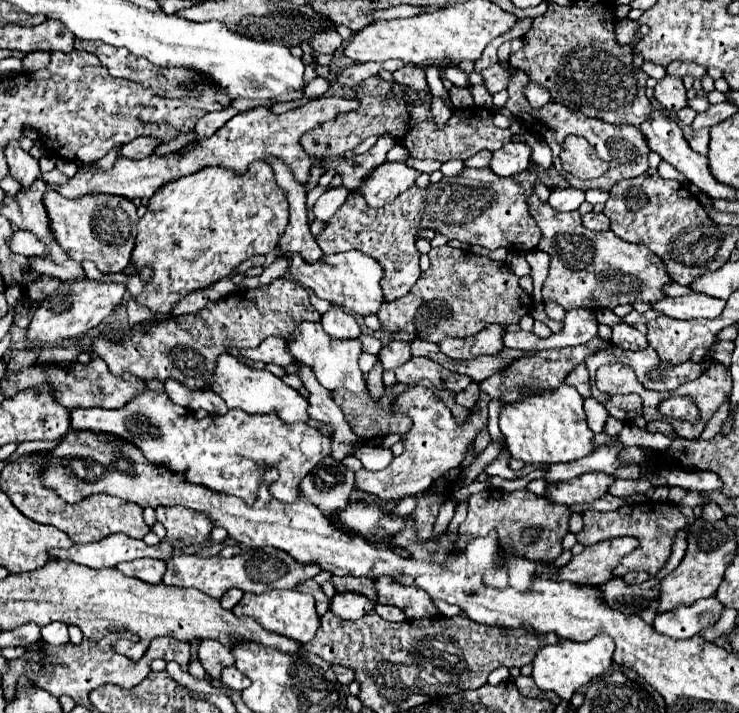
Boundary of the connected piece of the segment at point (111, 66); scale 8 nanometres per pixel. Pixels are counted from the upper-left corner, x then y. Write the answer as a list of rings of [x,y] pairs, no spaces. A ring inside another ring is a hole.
[[[77,38],[75,40],[75,50],[85,50],[85,52],[95,54],[101,60],[101,64],[109,70],[111,76],[139,82],[141,86],[153,90],[161,98],[179,98],[185,104],[201,108],[205,112],[225,110],[233,104],[233,100],[227,98],[227,90],[219,90],[219,86],[211,86],[211,82],[203,82],[203,78],[199,78],[199,74],[195,74],[193,70],[179,70],[175,66],[163,66],[163,68],[161,66],[151,66],[151,62],[147,62],[145,58],[133,56],[129,50],[115,48],[115,46],[109,46],[105,42],[83,42],[83,40]]]

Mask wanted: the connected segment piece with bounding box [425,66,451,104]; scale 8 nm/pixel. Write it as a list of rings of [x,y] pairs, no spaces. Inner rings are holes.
[[[434,66],[428,67],[425,70],[425,75],[427,78],[427,82],[431,88],[432,94],[434,96],[440,97],[445,101],[448,101],[451,104],[448,90],[444,87],[443,82],[440,78],[439,69]]]

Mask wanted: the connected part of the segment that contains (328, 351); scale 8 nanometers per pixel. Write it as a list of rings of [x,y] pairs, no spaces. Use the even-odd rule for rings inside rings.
[[[303,322],[297,326],[293,338],[289,340],[289,352],[297,362],[303,362],[305,366],[309,366],[313,370],[317,382],[323,388],[327,388],[329,392],[333,392],[337,388],[347,388],[349,392],[355,392],[355,394],[367,392],[365,376],[357,364],[359,356],[363,354],[359,340],[335,340],[323,332],[321,324]]]

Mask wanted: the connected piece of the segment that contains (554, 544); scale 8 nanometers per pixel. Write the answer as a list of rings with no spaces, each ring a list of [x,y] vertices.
[[[517,490],[513,494],[503,494],[495,496],[489,492],[489,496],[471,494],[469,496],[469,506],[467,506],[467,518],[459,526],[459,546],[463,548],[469,538],[481,536],[483,532],[489,530],[499,530],[499,536],[503,542],[513,546],[519,554],[531,560],[539,562],[553,562],[563,554],[563,538],[569,532],[569,518],[571,510],[565,504],[555,504],[547,498],[535,496],[529,490]]]

